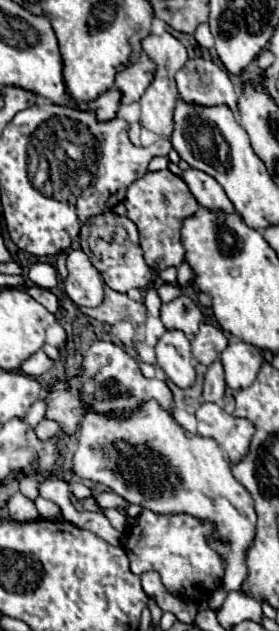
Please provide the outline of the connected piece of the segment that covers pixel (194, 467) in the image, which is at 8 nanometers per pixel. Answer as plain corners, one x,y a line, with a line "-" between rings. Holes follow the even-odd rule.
155,399
143,401
135,411
131,411
127,415
125,413
97,413
97,411
89,409
81,421
79,447
73,457
71,467
81,479
91,479
91,481
97,481
97,483
109,487
113,493
123,497
127,503
135,503
135,505
149,509
153,513
159,513
159,515
187,513
187,515
215,523
215,533
211,535
209,543
223,555
227,569
225,569
221,591
213,591
209,597
209,607
213,611
217,611
217,607
223,605
229,591
241,589
241,583
247,575
245,553
255,537
255,519
257,517
253,511
251,495
233,477
223,449
213,439
207,439
199,433
187,435
183,431
183,427
175,421
175,417
169,411
163,411
163,407
159,407
159,403
-
89,439
109,439
109,445
105,447
105,445
97,443
97,445
89,447

